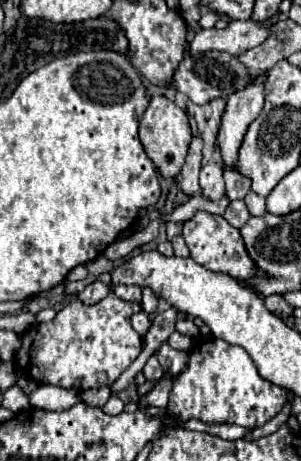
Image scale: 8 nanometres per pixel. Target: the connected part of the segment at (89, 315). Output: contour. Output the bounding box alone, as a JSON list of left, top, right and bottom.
[16,292,142,392]

